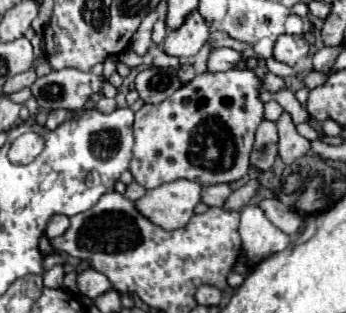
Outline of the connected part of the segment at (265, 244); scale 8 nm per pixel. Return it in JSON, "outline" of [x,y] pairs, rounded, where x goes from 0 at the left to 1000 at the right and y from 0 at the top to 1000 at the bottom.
{"outline":[[[711,655],[694,674],[694,757],[699,802],[723,847],[746,847],[769,821],[821,802],[844,757],[792,725],[740,655]]]}

